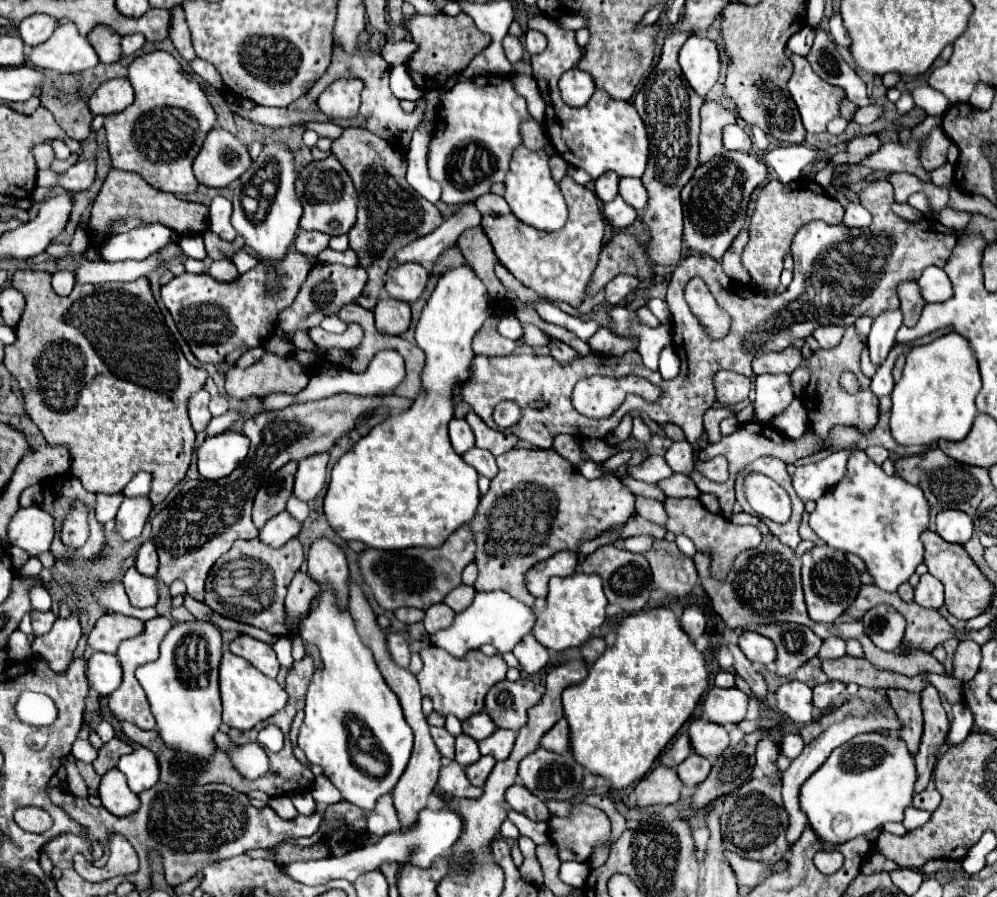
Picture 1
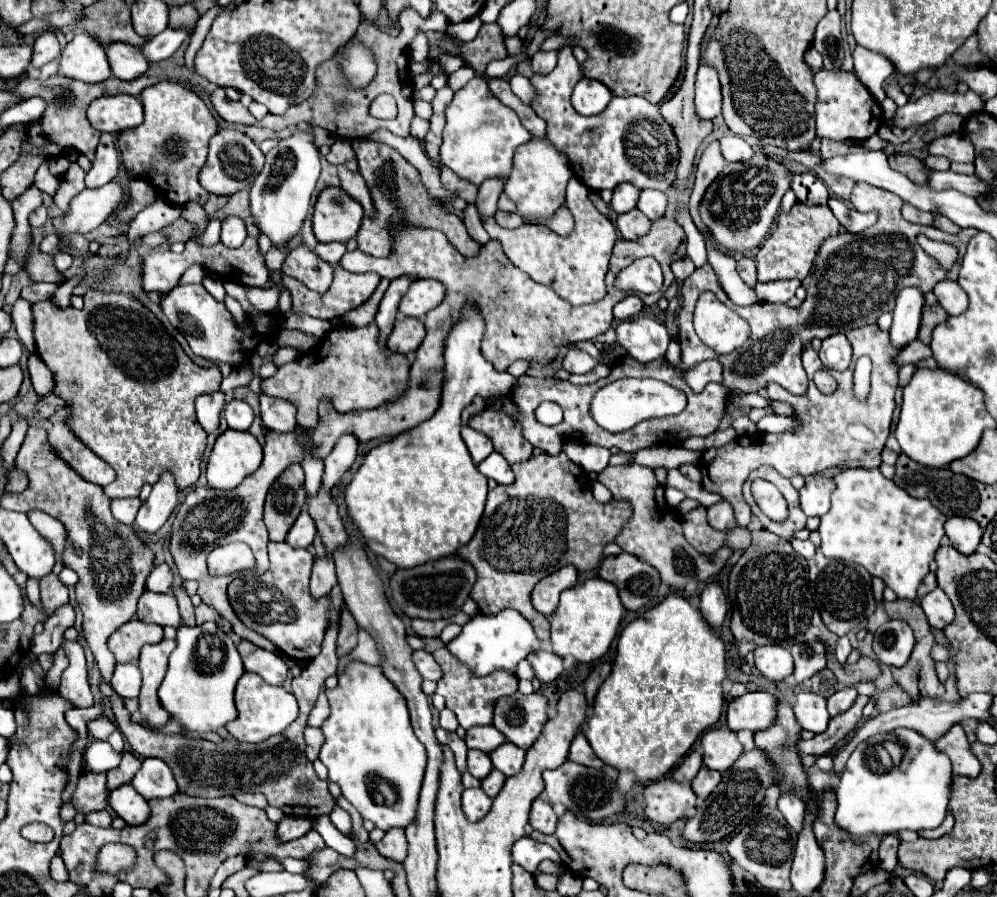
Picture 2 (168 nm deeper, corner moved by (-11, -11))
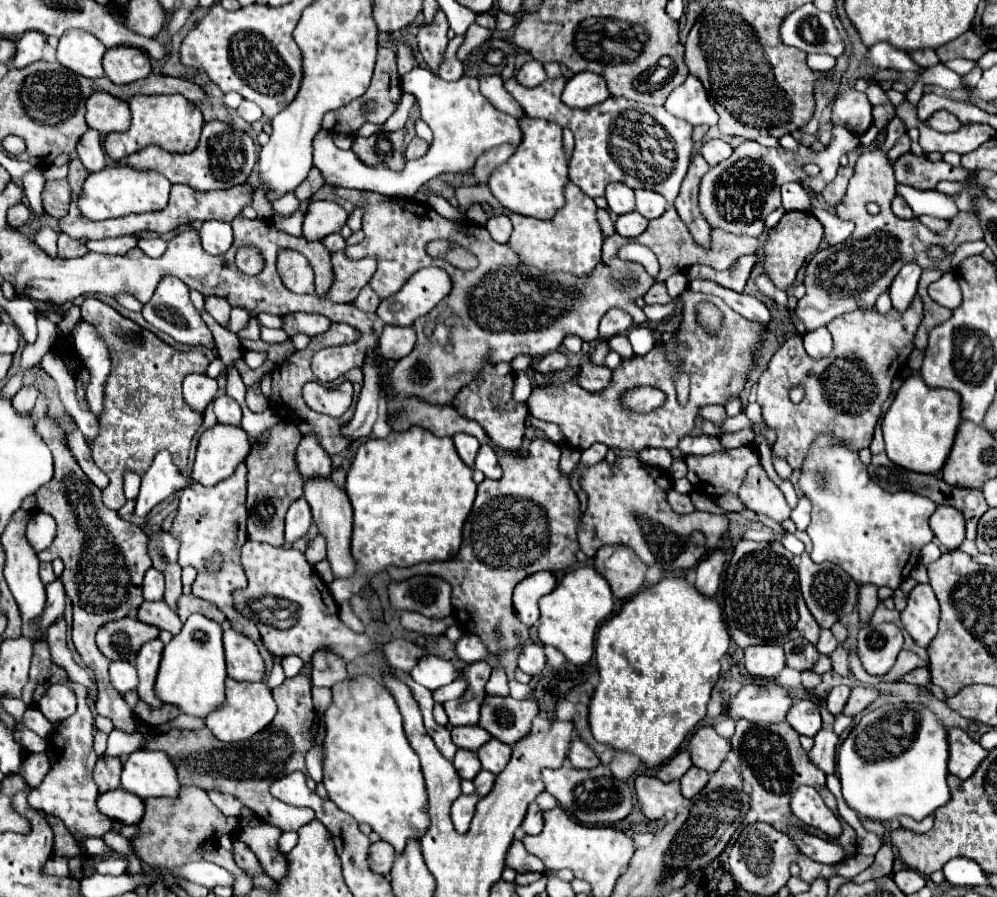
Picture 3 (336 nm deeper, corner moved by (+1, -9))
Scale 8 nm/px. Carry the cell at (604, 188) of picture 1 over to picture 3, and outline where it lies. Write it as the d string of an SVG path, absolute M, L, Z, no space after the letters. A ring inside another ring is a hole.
M613 182L607 186L607 194L605 194L607 202L609 202L609 210L617 216L621 214L627 214L627 212L633 212L635 210L635 196L633 196L633 190L619 184L619 182Z

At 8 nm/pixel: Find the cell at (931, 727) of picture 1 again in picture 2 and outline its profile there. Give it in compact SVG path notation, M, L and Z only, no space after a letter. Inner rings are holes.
M953 724L937 742L935 746L939 748L939 752L943 752L945 756L949 756L951 764L953 764L953 776L969 776L975 778L981 772L981 764L979 760L971 754L967 736L963 732L963 728L959 724Z

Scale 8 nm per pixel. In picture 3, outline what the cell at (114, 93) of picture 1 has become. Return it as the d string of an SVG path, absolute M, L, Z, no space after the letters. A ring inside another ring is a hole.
M95 92L87 100L87 126L101 132L125 132L131 122L131 112L125 100L107 92Z

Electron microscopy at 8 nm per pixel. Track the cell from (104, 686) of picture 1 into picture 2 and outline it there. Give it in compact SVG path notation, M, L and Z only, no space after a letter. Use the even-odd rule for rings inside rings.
M117 664L111 676L111 688L123 698L137 698L141 690L141 672L137 664Z

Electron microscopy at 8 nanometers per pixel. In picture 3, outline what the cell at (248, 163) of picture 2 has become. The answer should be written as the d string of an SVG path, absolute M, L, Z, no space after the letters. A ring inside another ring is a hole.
M211 120L203 126L201 140L197 148L189 154L171 154L159 146L147 146L127 158L127 164L137 168L137 170L157 170L165 174L173 184L187 184L195 190L223 190L223 188L233 188L237 184L243 184L255 162L257 162L257 146L251 140L247 132L241 132L225 122Z

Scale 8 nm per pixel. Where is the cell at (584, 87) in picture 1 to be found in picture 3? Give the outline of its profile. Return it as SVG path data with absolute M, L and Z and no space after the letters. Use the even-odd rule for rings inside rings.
M579 72L571 80L567 80L563 90L563 102L571 108L589 108L601 104L611 94L603 76L595 72Z

